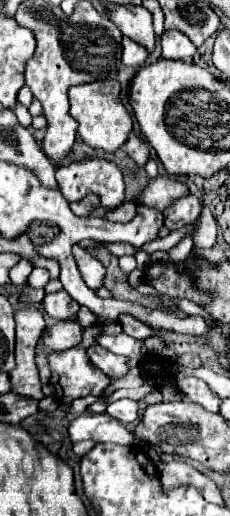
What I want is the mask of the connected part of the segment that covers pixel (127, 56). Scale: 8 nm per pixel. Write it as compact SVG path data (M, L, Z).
M123 37L123 63L127 67L141 67L145 63L147 55L149 55L149 51L143 45L135 43L129 37Z

